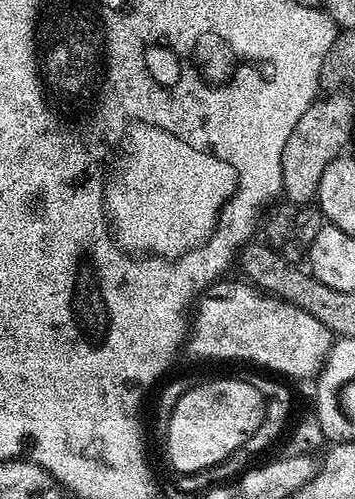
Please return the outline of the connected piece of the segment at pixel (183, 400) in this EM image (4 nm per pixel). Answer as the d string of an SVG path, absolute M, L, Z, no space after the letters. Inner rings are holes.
M207 380L204 384L195 384L184 391L176 408L166 417L167 421L167 460L176 468L176 473L186 474L211 470L214 464L222 462L226 456L242 449L247 440L261 426L265 401L254 383L248 380Z

